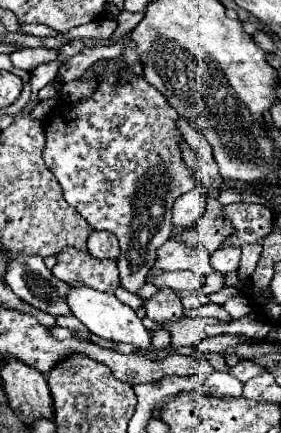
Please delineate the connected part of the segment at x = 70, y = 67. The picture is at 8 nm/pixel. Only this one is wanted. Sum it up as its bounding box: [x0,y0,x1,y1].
[54,44,122,84]

